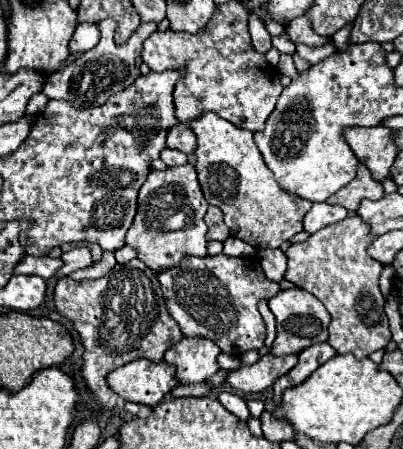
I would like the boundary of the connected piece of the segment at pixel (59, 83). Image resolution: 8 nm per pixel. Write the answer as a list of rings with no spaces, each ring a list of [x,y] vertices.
[[[104,19],[98,23],[98,27],[100,27],[100,43],[94,49],[86,51],[76,63],[60,69],[58,73],[54,73],[48,79],[48,83],[44,85],[44,91],[42,91],[44,95],[48,95],[48,99],[62,99],[62,101],[70,103],[72,107],[80,107],[80,109],[98,107],[98,105],[104,105],[112,95],[130,87],[140,77],[142,43],[156,31],[156,23],[154,21],[140,23],[140,27],[122,45],[114,43],[116,21]]]

